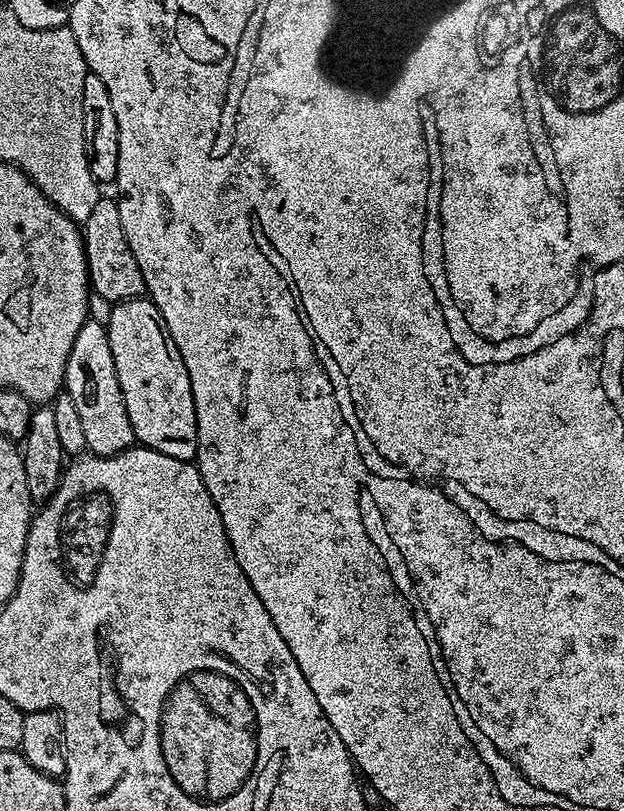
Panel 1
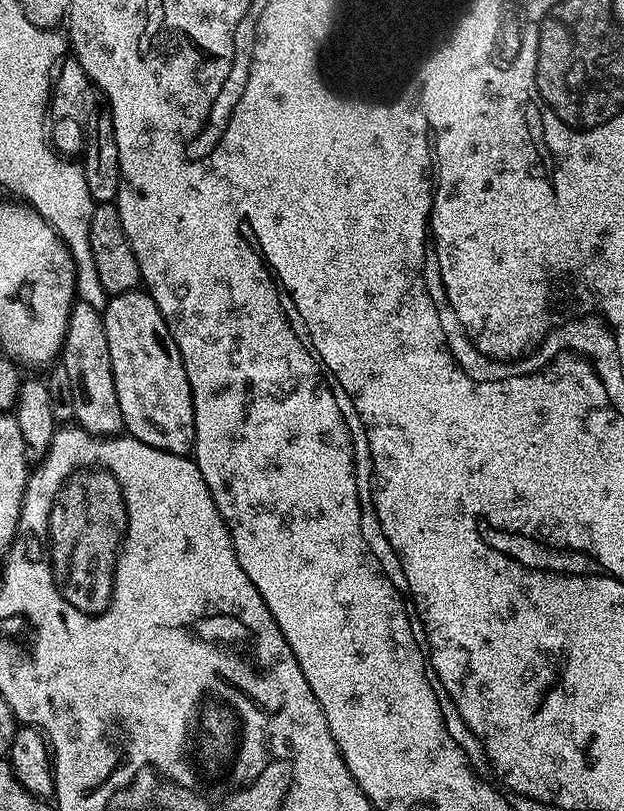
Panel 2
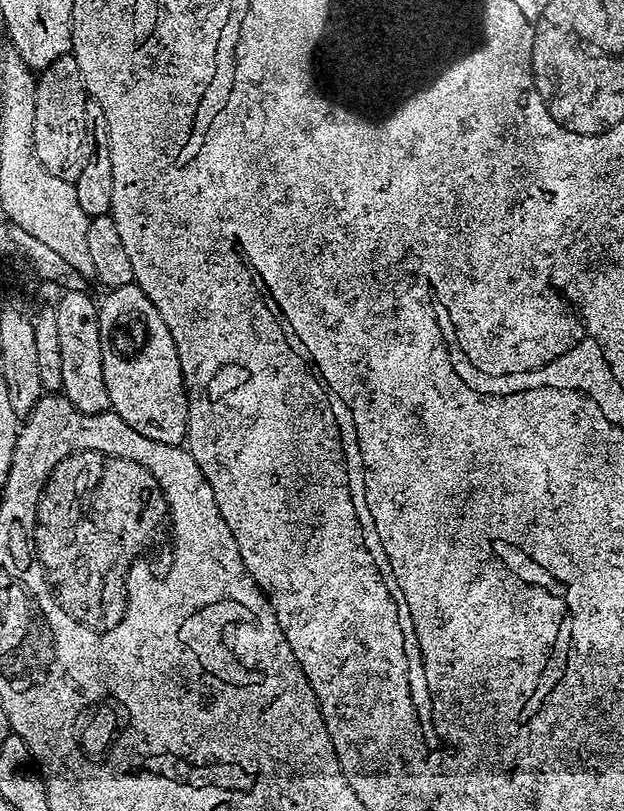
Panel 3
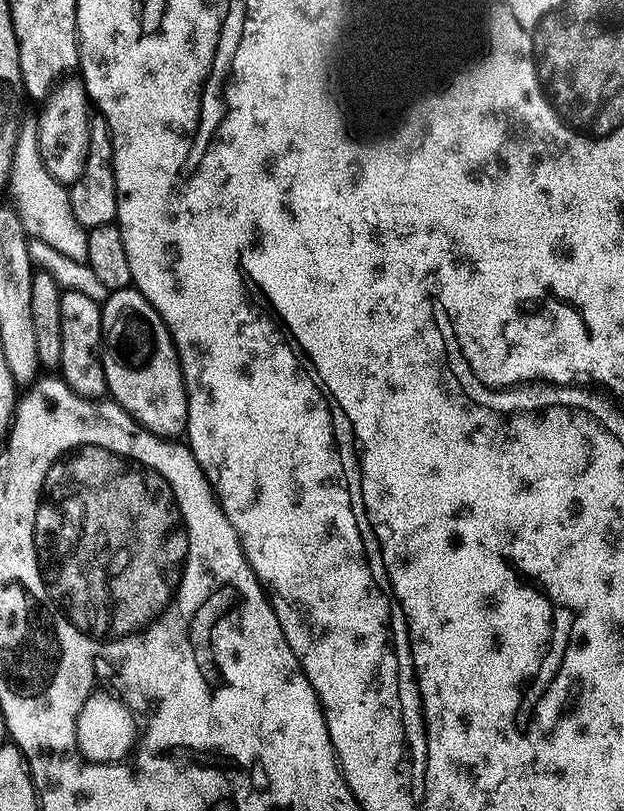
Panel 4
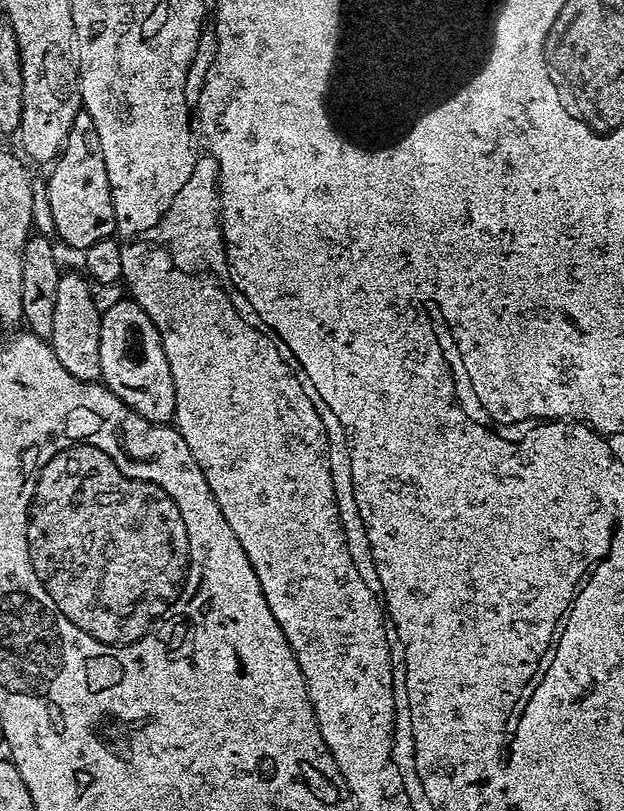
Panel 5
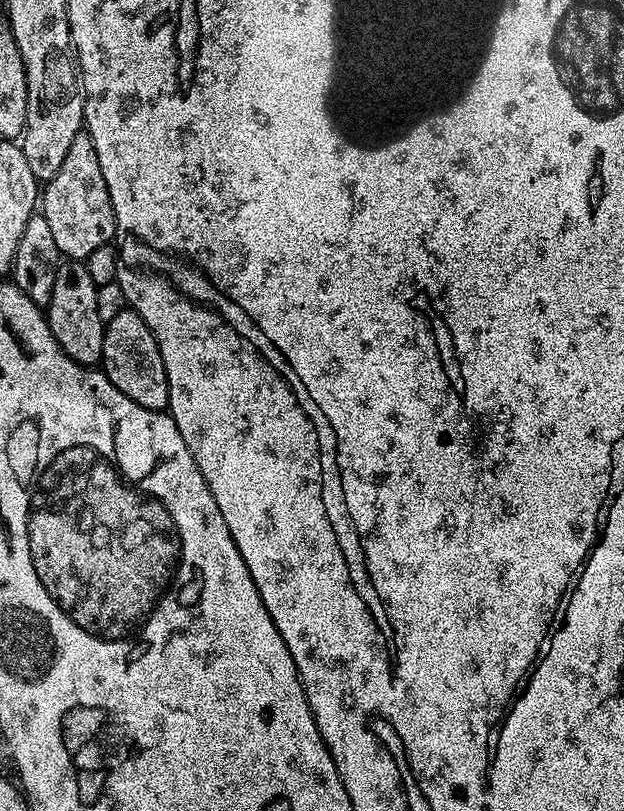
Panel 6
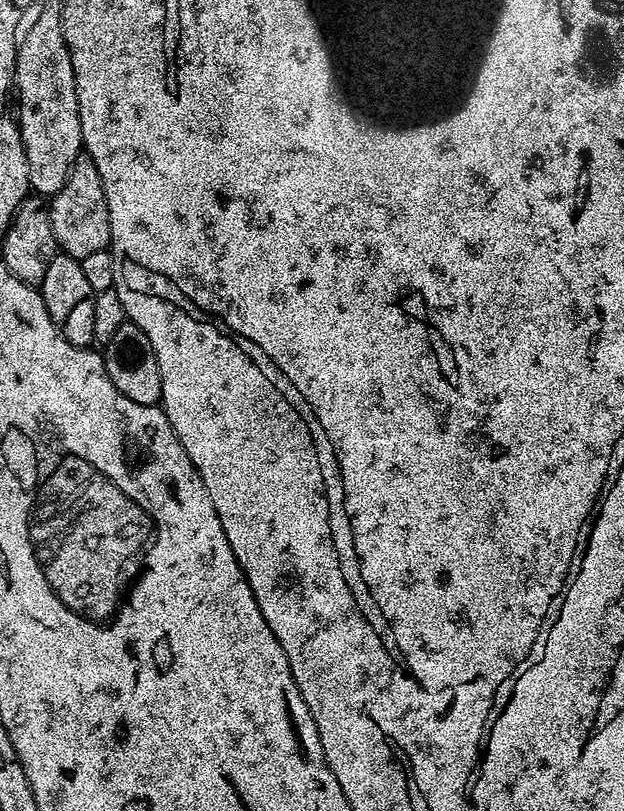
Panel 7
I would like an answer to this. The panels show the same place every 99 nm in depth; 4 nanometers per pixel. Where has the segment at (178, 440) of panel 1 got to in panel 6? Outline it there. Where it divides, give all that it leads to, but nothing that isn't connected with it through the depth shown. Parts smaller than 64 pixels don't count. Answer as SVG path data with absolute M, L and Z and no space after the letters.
M124 307L114 314L104 325L104 341L102 342L102 371L108 375L110 382L126 394L138 406L155 412L165 411L168 407L168 383L166 382L166 366L162 366L162 354L158 350L158 342L142 322L142 318L131 308Z

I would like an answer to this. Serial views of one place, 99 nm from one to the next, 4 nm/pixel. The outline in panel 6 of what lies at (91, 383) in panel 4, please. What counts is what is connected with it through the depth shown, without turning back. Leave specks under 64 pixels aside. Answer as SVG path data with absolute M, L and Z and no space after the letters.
M79 260L61 263L58 274L54 274L54 294L50 294L46 309L48 325L58 346L74 362L89 366L99 365L104 358L102 342L106 321L98 318L97 287L94 278L90 278L87 263Z

